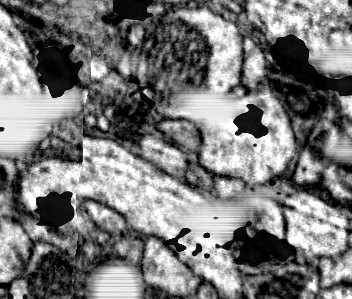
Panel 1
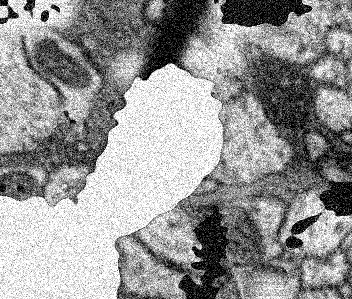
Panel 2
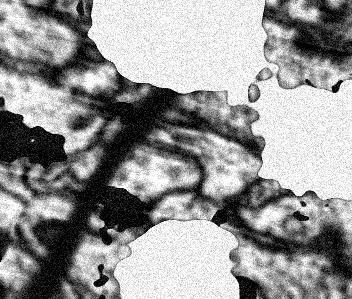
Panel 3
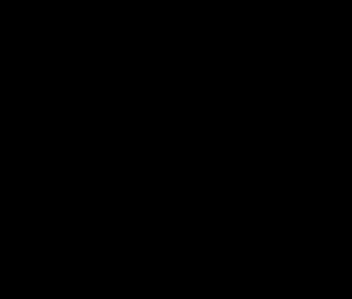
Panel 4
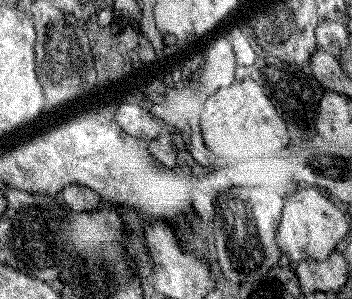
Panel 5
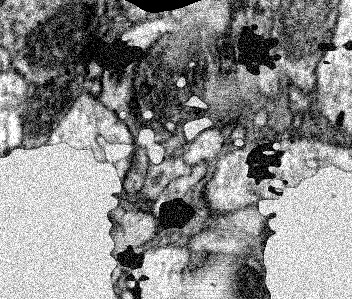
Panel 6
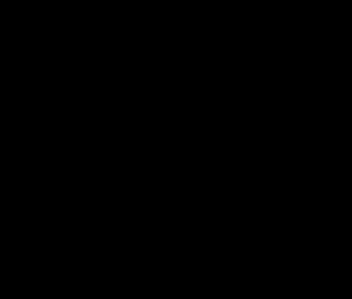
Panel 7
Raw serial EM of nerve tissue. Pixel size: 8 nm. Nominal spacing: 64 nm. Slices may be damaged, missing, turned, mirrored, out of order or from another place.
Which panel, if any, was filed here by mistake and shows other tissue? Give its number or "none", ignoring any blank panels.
3

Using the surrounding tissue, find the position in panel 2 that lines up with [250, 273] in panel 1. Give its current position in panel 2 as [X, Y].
[239, 266]

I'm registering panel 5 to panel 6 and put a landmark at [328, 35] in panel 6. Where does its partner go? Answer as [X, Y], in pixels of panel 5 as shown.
[37, 62]

